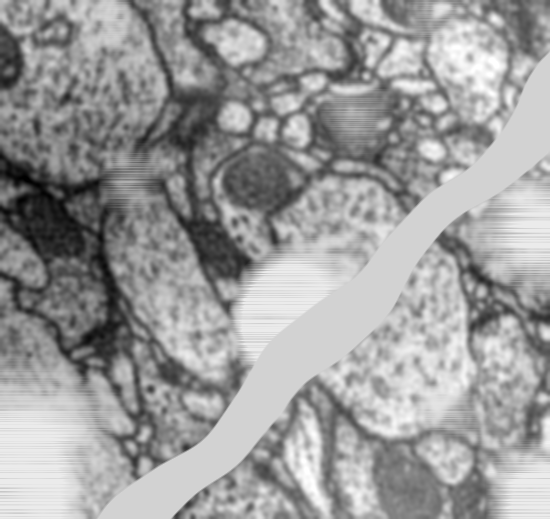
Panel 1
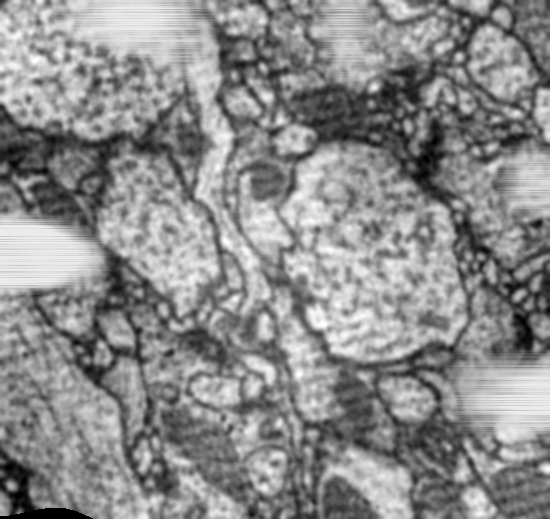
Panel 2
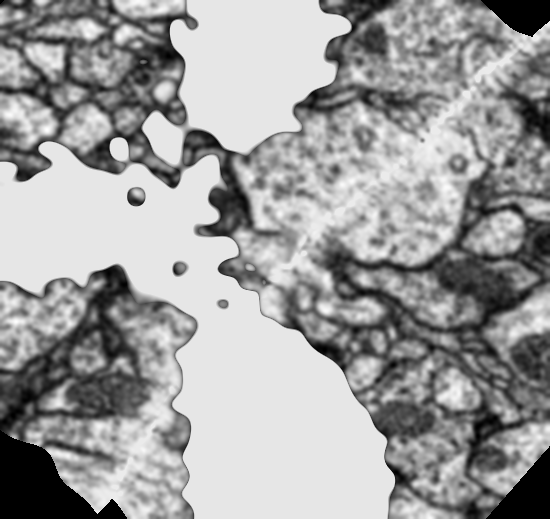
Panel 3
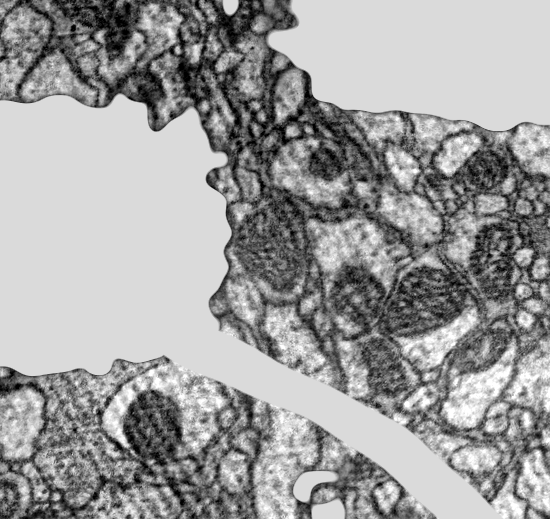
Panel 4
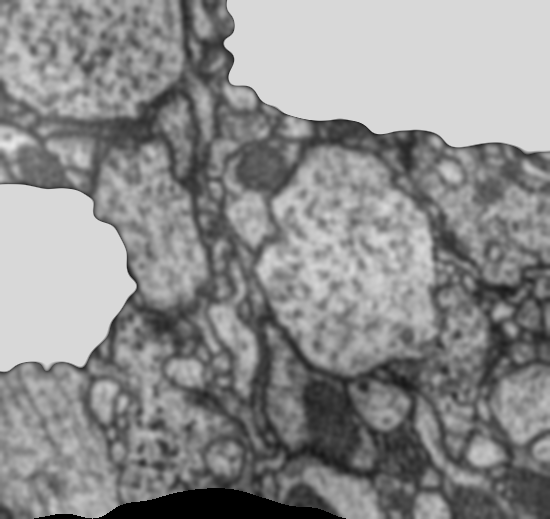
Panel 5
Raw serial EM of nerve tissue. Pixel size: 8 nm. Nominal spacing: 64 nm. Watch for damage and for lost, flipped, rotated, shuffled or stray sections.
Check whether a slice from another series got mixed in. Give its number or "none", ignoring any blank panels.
4

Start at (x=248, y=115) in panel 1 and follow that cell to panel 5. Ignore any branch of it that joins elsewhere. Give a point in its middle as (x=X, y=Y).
(x=242, y=97)

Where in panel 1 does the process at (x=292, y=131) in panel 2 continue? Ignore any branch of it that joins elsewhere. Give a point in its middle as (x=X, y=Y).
(x=299, y=133)

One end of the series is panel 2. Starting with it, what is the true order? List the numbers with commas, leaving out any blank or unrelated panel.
2, 3, 5, 1

